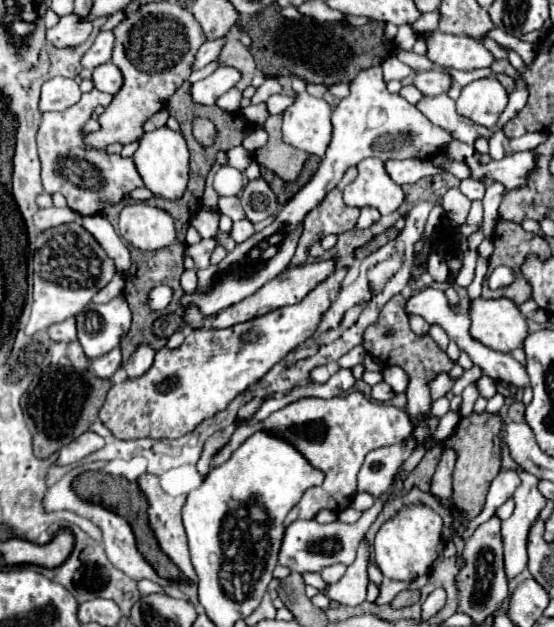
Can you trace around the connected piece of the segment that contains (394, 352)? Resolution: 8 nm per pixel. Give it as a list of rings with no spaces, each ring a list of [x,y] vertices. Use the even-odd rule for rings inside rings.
[[[396,294],[380,312],[380,320],[372,326],[368,326],[366,334],[364,334],[364,348],[368,354],[376,356],[384,366],[402,366],[406,370],[406,374],[410,376],[410,386],[406,390],[408,394],[408,412],[410,416],[416,420],[414,424],[414,436],[418,440],[418,444],[422,444],[424,440],[428,440],[432,436],[432,432],[436,430],[436,424],[438,420],[428,420],[428,412],[430,412],[430,396],[428,396],[428,382],[432,380],[432,376],[444,372],[444,370],[450,370],[454,366],[454,362],[446,356],[446,352],[442,352],[436,342],[430,338],[430,336],[416,336],[412,330],[410,330],[410,324],[408,324],[408,316],[404,312],[404,302],[406,300],[400,300],[402,294]]]

